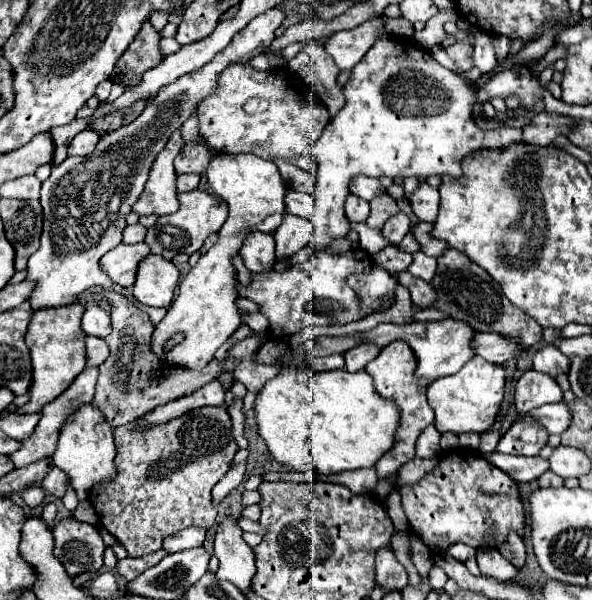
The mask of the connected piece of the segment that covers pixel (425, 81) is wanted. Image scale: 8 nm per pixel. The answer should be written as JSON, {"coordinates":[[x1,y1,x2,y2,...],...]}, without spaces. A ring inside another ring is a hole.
{"coordinates":[[382,36,368,52,366,56,354,66,350,80,344,86,346,106,328,122,324,128,316,148,314,156,320,164,318,168,318,182,316,182,316,194,314,194,314,214,310,218,312,222,312,238,310,248,312,252,328,248,334,240,342,238,350,230,350,222,344,214,344,202,348,198,348,184,354,176,370,176,370,178,382,178,382,176,414,176,418,180,424,180,432,174,444,176,450,174,454,178,462,176,460,162,464,156,492,148,502,150,510,144,524,142,520,130,480,130,472,120,472,106,474,98,478,94,478,86,464,82,458,74,450,72,442,64,434,60,434,56,426,50,426,60,414,62,410,60,410,42,396,40,392,36]]}

